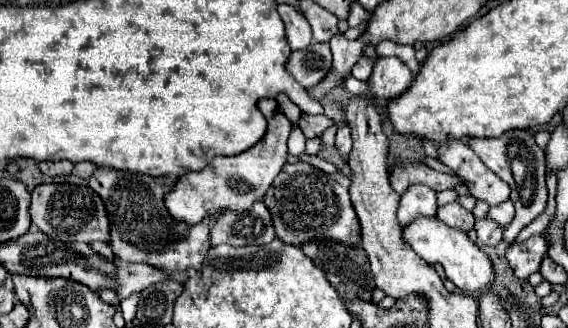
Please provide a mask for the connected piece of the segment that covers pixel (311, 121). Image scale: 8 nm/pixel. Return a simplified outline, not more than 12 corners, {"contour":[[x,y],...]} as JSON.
{"contour":[[301,114],[305,138],[321,136],[335,122],[327,116]]}

